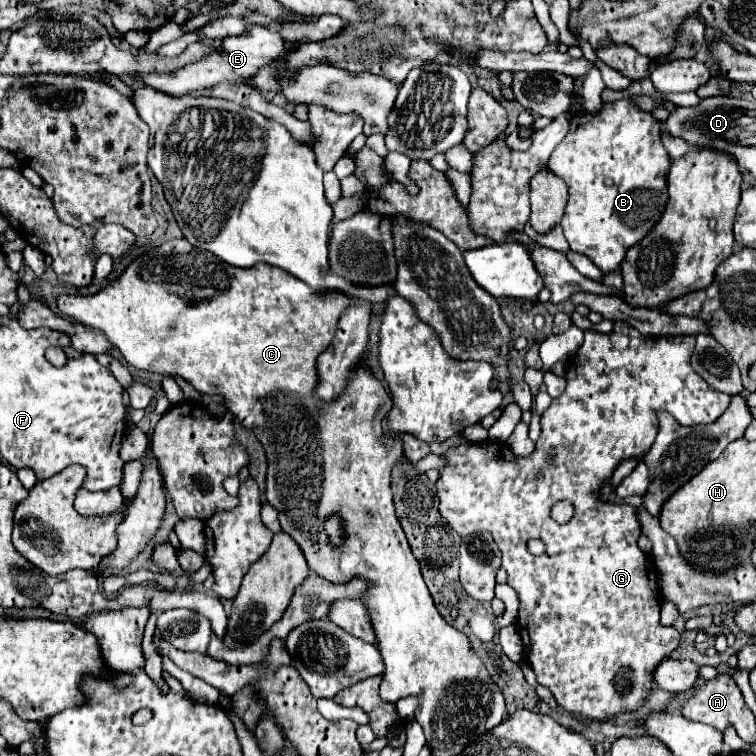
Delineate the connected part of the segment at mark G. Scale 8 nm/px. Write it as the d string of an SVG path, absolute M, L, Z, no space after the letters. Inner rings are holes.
M615 321L613 323L613 331L609 333L599 333L595 329L587 329L585 331L585 341L579 347L579 351L571 357L571 363L567 367L565 379L567 379L567 389L553 399L551 407L543 413L541 417L541 437L537 439L537 449L531 457L517 457L507 443L499 443L499 441L485 441L485 443L461 443L451 447L443 457L445 457L445 465L439 469L439 481L435 483L437 487L437 497L439 497L439 511L443 515L443 519L455 529L455 533L459 537L467 537L475 531L487 531L491 533L493 541L497 543L497 547L503 553L503 567L509 575L507 583L517 591L519 595L519 615L517 615L517 631L521 635L523 647L525 647L525 661L531 665L531 669L537 675L537 683L547 687L553 697L557 699L559 707L563 707L565 711L569 711L571 715L587 715L593 717L595 721L603 721L607 717L617 715L619 711L635 711L643 705L645 697L651 693L653 681L651 681L651 673L655 671L655 665L665 659L673 649L679 647L679 633L675 627L663 627L659 623L659 609L661 609L661 595L659 595L659 587L657 587L657 571L653 567L653 561L647 553L643 553L637 547L637 539L641 535L641 525L637 519L637 511L635 507L627 505L627 503L605 503L599 499L599 489L603 487L605 481L611 479L613 471L617 469L617 465L625 459L643 459L643 455L651 449L655 437L657 437L657 413L659 411L669 411L679 425L707 425L717 421L723 411L729 407L731 397L727 393L721 393L717 389L713 389L703 377L699 377L693 367L691 367L691 355L695 349L695 337L689 335L677 335L677 337L643 337L637 329L631 329L631 325ZM567 499L573 503L575 507L575 515L569 523L565 525L557 525L551 519L551 507L561 501ZM529 539L541 539L545 543L545 553L541 555L531 555L527 549L527 541Z

